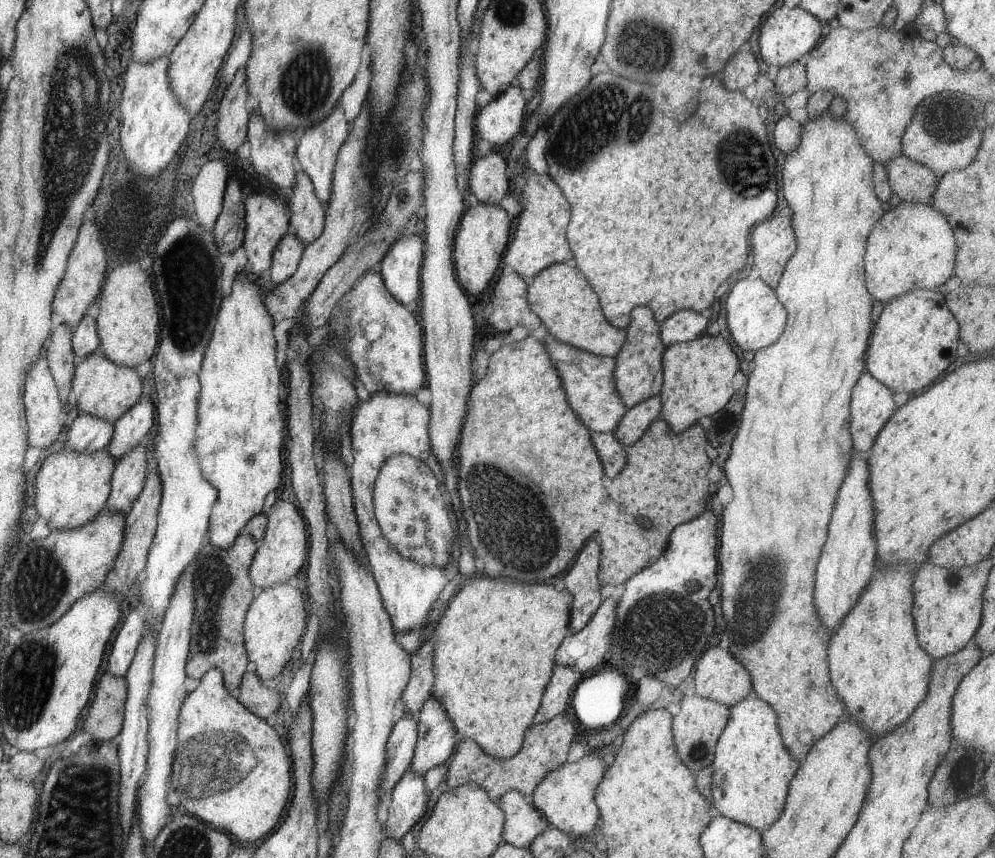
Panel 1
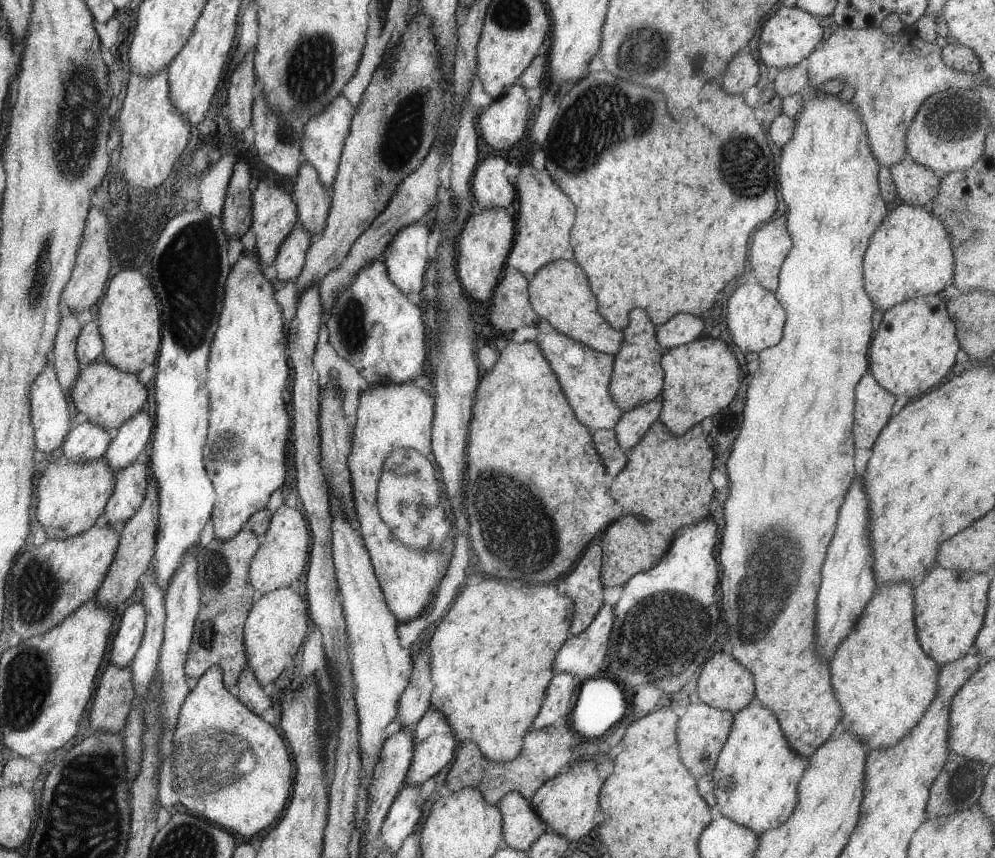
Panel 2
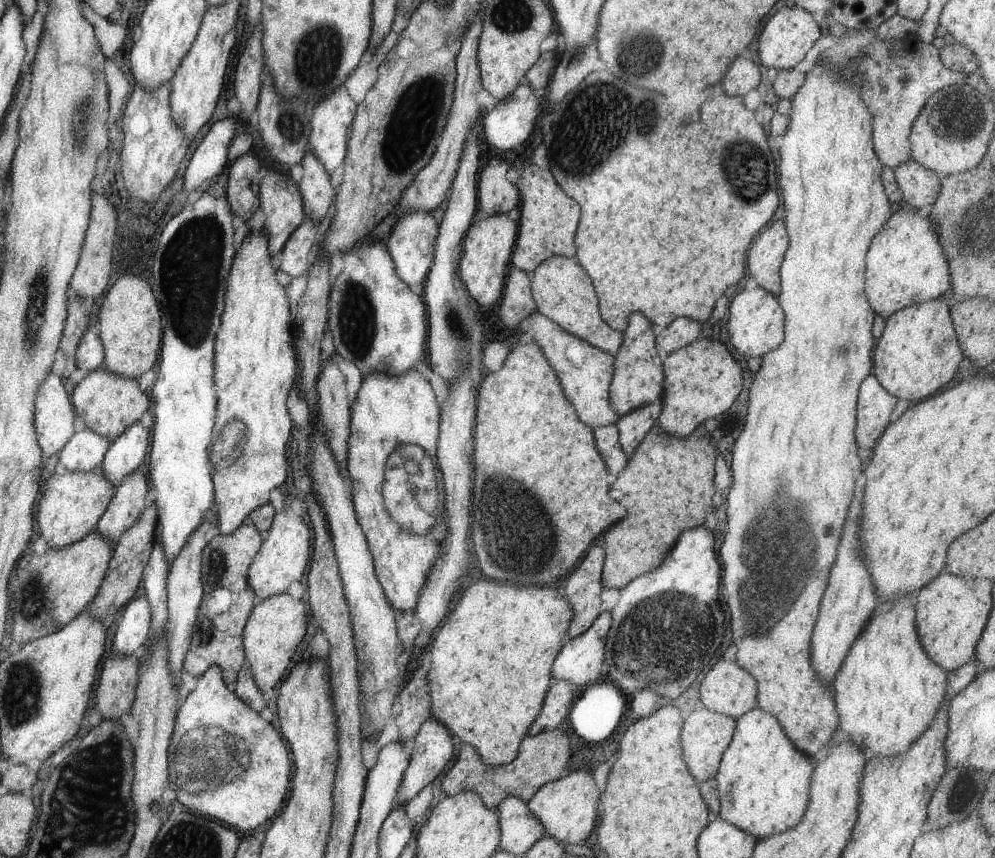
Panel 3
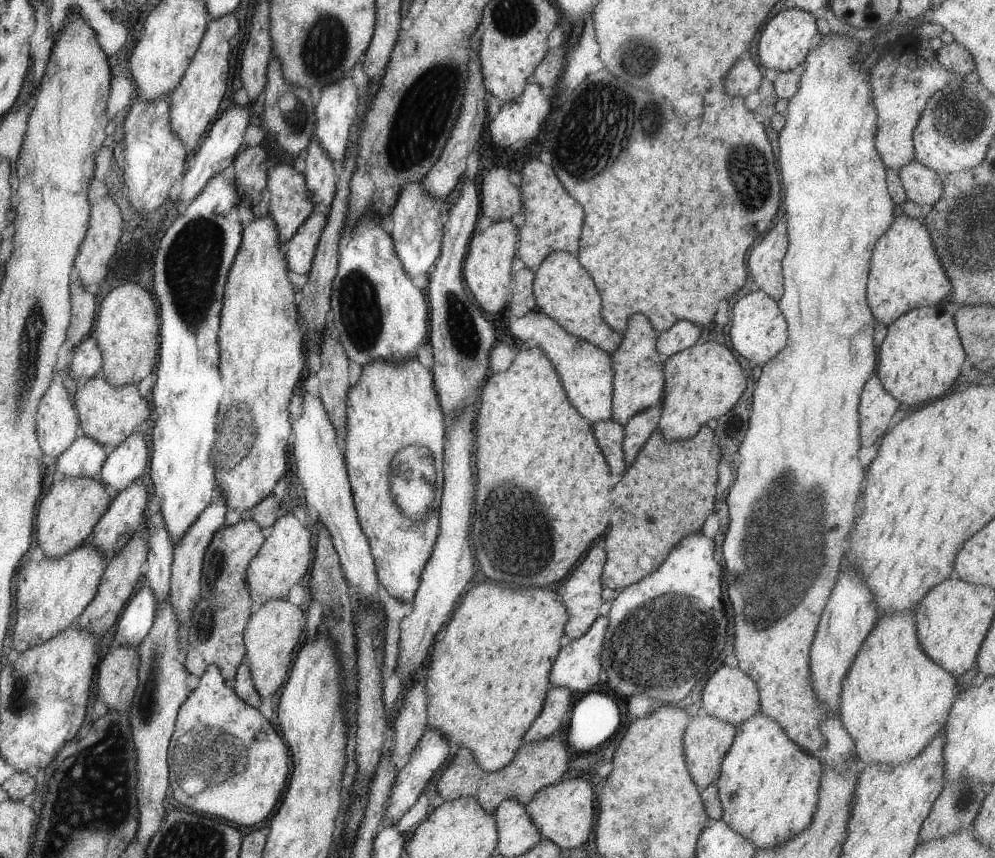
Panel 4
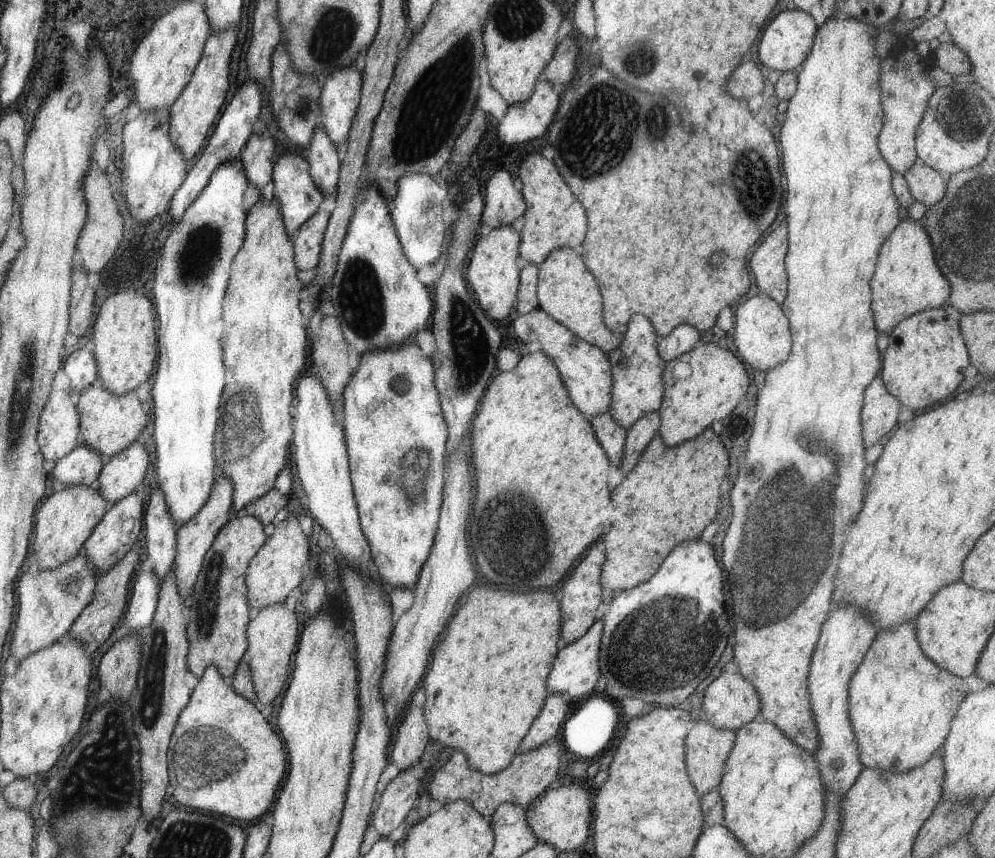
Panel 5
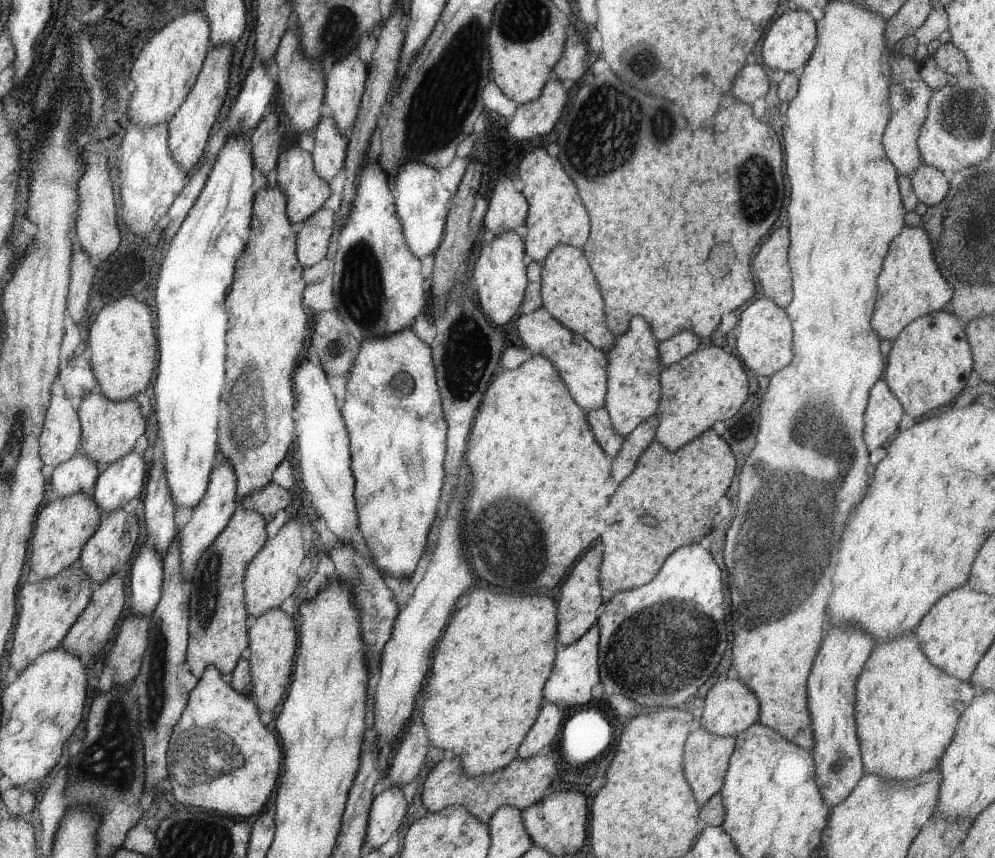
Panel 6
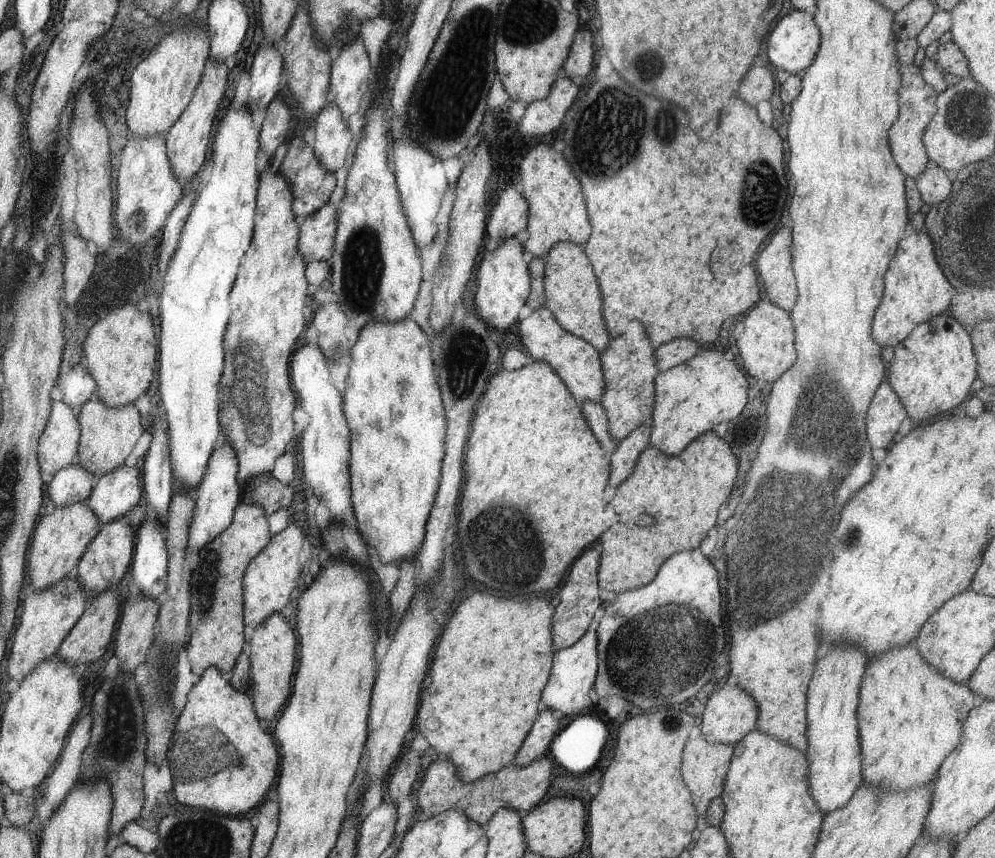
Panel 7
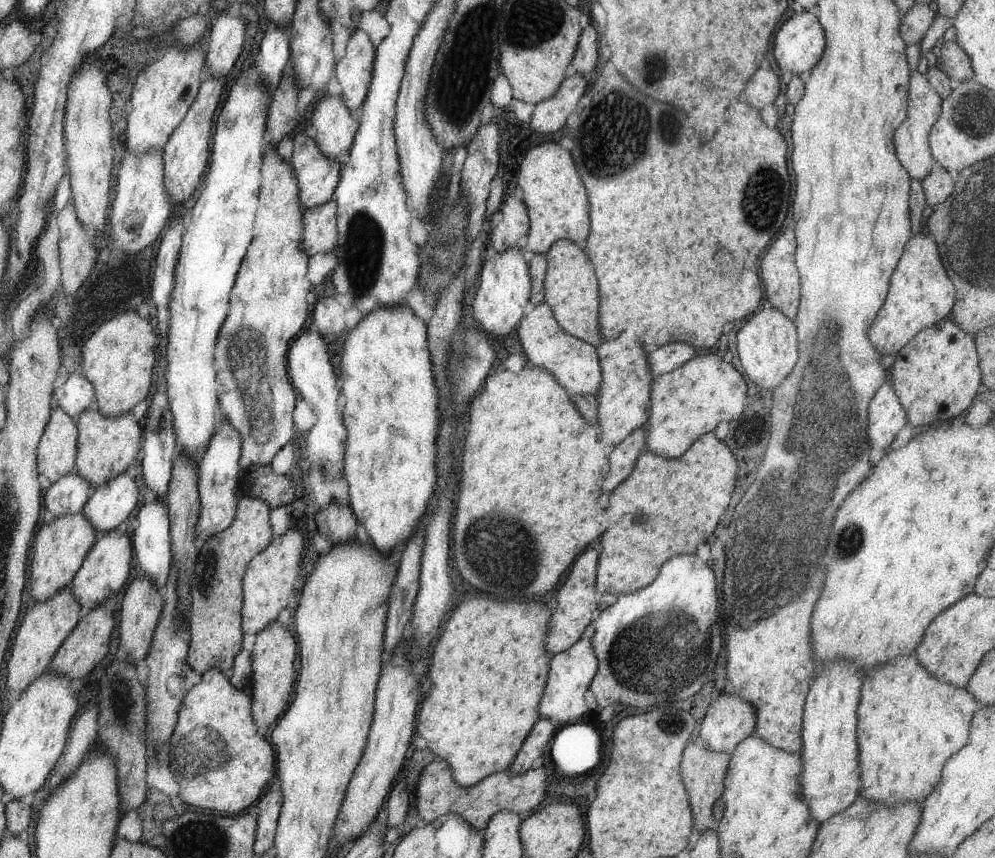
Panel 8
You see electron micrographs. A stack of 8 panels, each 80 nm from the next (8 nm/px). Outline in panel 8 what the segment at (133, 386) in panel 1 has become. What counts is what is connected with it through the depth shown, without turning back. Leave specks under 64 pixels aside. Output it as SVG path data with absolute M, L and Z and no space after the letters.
M95 407L88 408L78 417L78 426L80 436L77 469L74 472L89 480L94 488L132 470L138 462L142 430L136 424L132 412L110 417L103 415Z

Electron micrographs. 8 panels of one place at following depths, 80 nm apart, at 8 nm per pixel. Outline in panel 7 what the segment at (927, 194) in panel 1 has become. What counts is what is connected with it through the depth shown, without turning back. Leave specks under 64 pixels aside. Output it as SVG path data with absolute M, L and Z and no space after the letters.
M930 161L926 170L916 179L922 200L932 205L944 202L952 192L952 181L943 168Z

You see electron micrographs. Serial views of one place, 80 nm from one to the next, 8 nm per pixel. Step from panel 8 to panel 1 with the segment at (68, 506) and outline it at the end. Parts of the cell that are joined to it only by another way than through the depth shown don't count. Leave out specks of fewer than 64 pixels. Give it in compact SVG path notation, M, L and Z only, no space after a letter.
M75 412L66 435L66 449L90 454L107 449L114 429L114 424L106 419Z

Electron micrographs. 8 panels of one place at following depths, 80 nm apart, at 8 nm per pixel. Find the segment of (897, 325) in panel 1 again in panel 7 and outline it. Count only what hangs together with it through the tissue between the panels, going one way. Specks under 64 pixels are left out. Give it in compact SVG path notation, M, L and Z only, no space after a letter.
M938 315L916 326L894 352L886 380L915 424L959 412L960 404L973 393L972 382L979 377L977 358L971 334L954 317Z

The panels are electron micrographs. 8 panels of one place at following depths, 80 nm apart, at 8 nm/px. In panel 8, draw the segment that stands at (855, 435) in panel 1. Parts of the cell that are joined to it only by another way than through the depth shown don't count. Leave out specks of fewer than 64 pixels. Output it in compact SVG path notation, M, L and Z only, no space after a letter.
M887 380L872 397L867 408L870 445L888 449L894 436L906 426L907 414Z

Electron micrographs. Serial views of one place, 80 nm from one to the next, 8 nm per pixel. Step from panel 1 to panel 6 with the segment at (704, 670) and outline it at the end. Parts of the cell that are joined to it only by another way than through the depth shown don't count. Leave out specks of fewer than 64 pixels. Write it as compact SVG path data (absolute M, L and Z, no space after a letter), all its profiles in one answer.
M724 676L707 692L701 724L710 734L735 738L758 717L756 695L740 679Z

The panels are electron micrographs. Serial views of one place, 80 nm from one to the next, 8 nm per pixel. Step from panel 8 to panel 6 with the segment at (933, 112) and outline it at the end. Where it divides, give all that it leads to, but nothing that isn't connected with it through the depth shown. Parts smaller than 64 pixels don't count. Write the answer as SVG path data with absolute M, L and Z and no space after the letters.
M892 56L892 118L884 132L884 150L890 162L896 166L896 170L904 177L911 174L923 164L918 148L918 137L921 126L926 120L929 108L929 98L933 93L932 89L920 78L920 66L914 57L894 58Z

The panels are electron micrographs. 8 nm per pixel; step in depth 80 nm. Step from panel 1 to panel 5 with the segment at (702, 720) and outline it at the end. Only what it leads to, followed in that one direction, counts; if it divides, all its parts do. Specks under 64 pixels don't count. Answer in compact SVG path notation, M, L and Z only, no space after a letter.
M702 720L692 726L685 738L685 765L690 782L699 796L717 790L726 772L725 764L733 746L736 733L732 729L719 729Z

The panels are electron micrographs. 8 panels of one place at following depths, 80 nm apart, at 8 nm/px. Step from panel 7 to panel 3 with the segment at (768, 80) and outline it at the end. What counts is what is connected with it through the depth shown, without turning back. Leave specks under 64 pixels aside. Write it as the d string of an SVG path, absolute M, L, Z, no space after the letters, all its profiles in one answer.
M740 57L734 60L720 83L728 96L744 97L750 90L758 88L760 76L760 70L752 59Z

